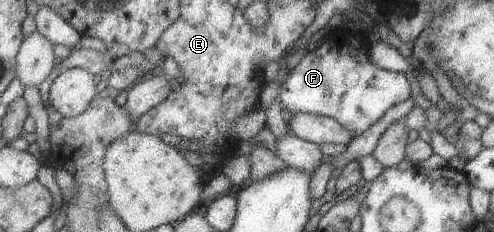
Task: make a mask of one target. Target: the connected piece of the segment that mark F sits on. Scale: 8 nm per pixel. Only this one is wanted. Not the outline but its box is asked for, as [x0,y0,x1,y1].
[278,26,411,137]

